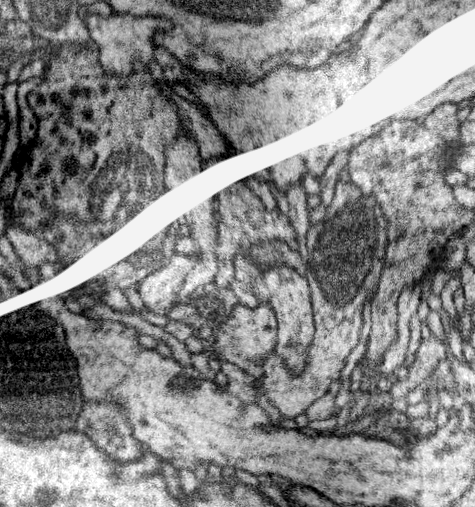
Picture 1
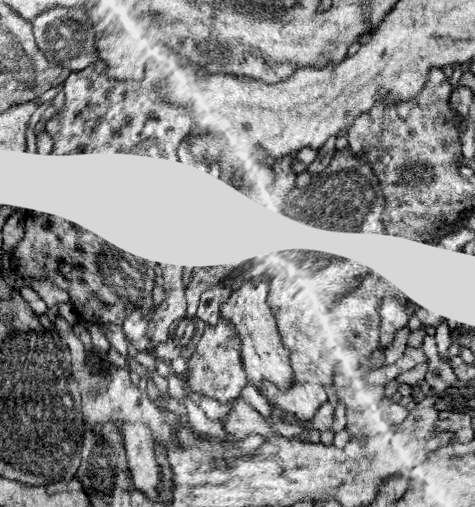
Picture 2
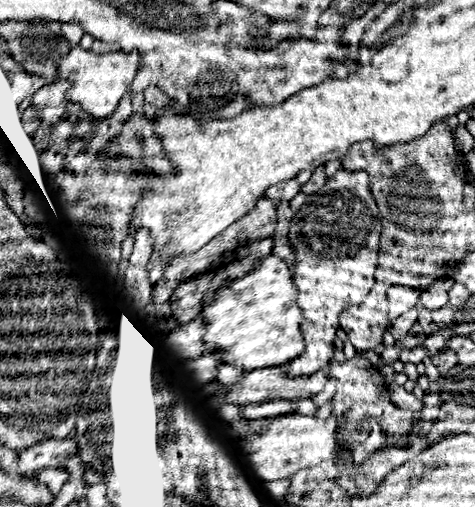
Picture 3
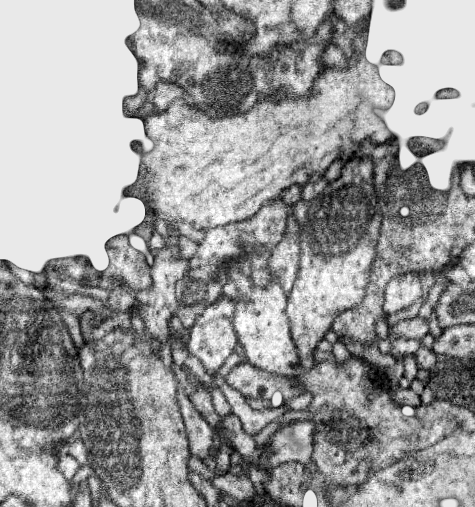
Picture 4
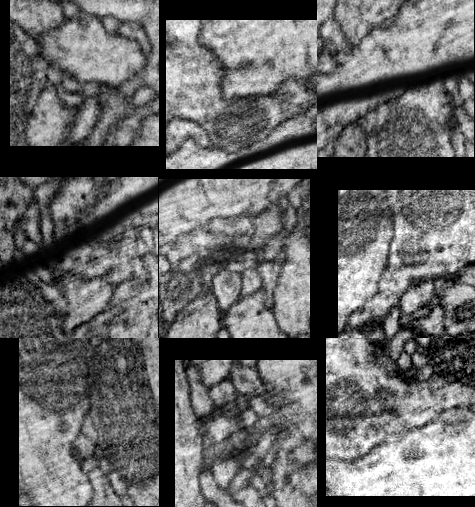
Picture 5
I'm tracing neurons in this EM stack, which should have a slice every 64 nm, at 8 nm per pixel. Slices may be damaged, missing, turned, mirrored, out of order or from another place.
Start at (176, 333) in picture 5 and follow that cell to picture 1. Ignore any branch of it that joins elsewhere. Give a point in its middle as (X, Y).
(244, 343)

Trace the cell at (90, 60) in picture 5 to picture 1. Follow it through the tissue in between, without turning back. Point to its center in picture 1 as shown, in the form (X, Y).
(121, 40)

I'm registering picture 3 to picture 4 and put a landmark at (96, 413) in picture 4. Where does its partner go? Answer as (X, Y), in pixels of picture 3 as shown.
(99, 405)

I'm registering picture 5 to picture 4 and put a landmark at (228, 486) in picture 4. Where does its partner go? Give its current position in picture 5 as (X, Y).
(240, 498)

